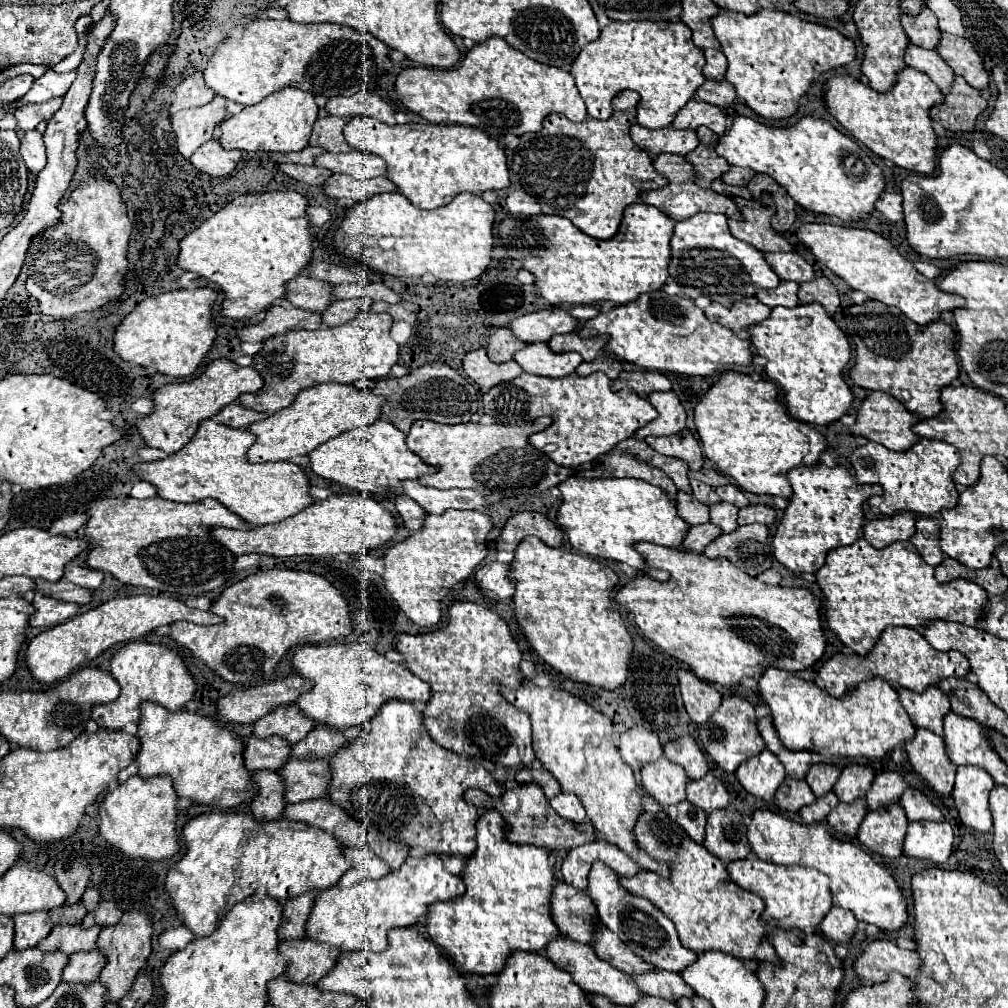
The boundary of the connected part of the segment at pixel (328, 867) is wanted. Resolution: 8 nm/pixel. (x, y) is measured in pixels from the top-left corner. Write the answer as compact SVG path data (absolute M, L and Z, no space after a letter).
M207 812L189 820L181 834L185 842L185 854L167 870L165 888L171 896L173 908L183 916L183 924L195 936L211 934L221 912L243 898L253 896L259 886L265 886L271 898L289 900L309 890L325 890L335 886L349 868L349 862L343 858L343 846L329 832L285 818L261 824L251 814L243 812Z

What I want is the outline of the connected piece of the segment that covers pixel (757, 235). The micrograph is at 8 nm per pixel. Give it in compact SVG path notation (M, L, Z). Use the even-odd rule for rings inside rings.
M731 196L731 200L737 204L737 208L741 210L743 220L733 220L729 218L729 230L735 238L755 246L759 252L789 252L793 250L793 246L781 238L769 218L771 218L771 210L765 206L759 206L753 200L743 200L737 196Z

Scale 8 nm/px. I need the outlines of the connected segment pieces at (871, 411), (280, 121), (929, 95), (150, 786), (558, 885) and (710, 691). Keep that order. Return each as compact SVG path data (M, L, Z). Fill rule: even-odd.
M871 392L859 406L859 412L857 412L857 420L855 424L849 428L853 434L857 436L863 436L867 440L873 440L873 442L879 442L883 444L885 448L889 450L907 450L909 446L913 446L913 442L919 440L919 436L915 436L911 432L911 426L913 422L917 422L917 418L905 410L905 406L901 402L897 402L893 396L885 394L885 392Z
M287 86L269 94L265 100L253 106L245 106L239 114L227 116L217 126L217 140L223 148L231 150L265 150L265 152L297 152L303 150L311 136L311 126L317 120L319 106L311 92Z
M905 66L905 70L897 74L893 88L887 92L877 92L853 76L843 74L829 78L823 84L823 90L829 114L877 156L917 174L931 174L935 170L937 136L931 128L929 108L943 102L943 94L927 74Z
M131 776L113 792L105 794L99 804L99 816L99 834L129 858L161 860L179 852L179 838L175 832L177 794L169 776Z
M555 882L549 908L561 934L573 938L575 942L589 944L597 910L585 890L575 890L565 882Z
M679 670L679 686L687 714L697 724L705 724L709 716L721 706L721 692L697 678L693 672Z

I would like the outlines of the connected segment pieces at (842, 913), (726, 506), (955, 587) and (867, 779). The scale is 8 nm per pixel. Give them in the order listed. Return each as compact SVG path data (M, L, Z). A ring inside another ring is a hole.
M833 906L825 914L823 922L819 924L819 930L823 932L823 936L833 940L833 942L839 942L839 944L849 942L853 932L855 932L855 928L857 928L855 914L849 912L849 910L843 910L839 906Z
M717 502L709 506L711 524L719 526L723 532L733 532L737 528L737 508L729 502Z
M859 538L857 542L849 546L835 548L827 554L825 564L815 572L817 584L825 596L825 620L831 632L839 636L839 640L849 646L857 654L867 654L867 650L873 648L877 642L879 634L887 626L909 626L909 628L919 628L927 624L929 620L955 620L967 626L975 626L979 620L983 606L987 602L987 592L963 578L939 584L933 576L933 566L929 566L917 548L911 542L893 542L891 546L885 546L881 550L873 548L865 538Z
M851 764L843 768L833 790L841 802L855 802L857 798L867 794L867 790L875 780L875 774L877 774L875 768L867 764Z

